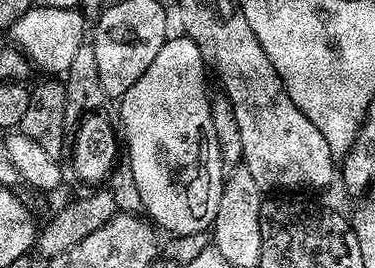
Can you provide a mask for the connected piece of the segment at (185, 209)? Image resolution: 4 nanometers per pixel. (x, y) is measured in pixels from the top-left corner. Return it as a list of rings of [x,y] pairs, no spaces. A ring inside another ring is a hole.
[[[170,36],[160,52],[156,53],[152,64],[120,99],[120,130],[124,135],[124,150],[130,153],[128,161],[145,213],[163,231],[171,230],[174,236],[209,231],[216,220],[216,208],[220,208],[224,167],[220,148],[216,144],[216,132],[212,132],[211,91],[206,90],[206,74],[208,78],[207,64],[193,40],[185,36]]]

